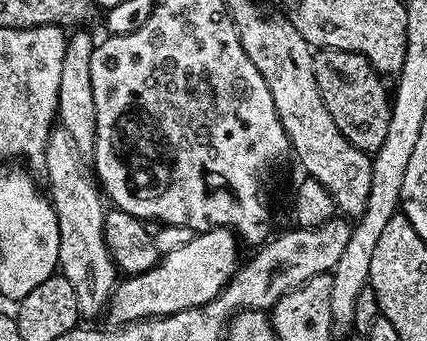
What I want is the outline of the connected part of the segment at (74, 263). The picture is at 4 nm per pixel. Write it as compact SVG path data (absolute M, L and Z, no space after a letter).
M63 127L53 128L42 163L48 167L48 181L52 184L50 200L60 231L58 269L66 279L70 279L70 287L74 287L74 295L78 298L80 316L87 319L99 313L101 316L107 310L112 292L118 284L118 270L104 238L106 201L89 166L88 169L84 166L84 161L70 131Z

